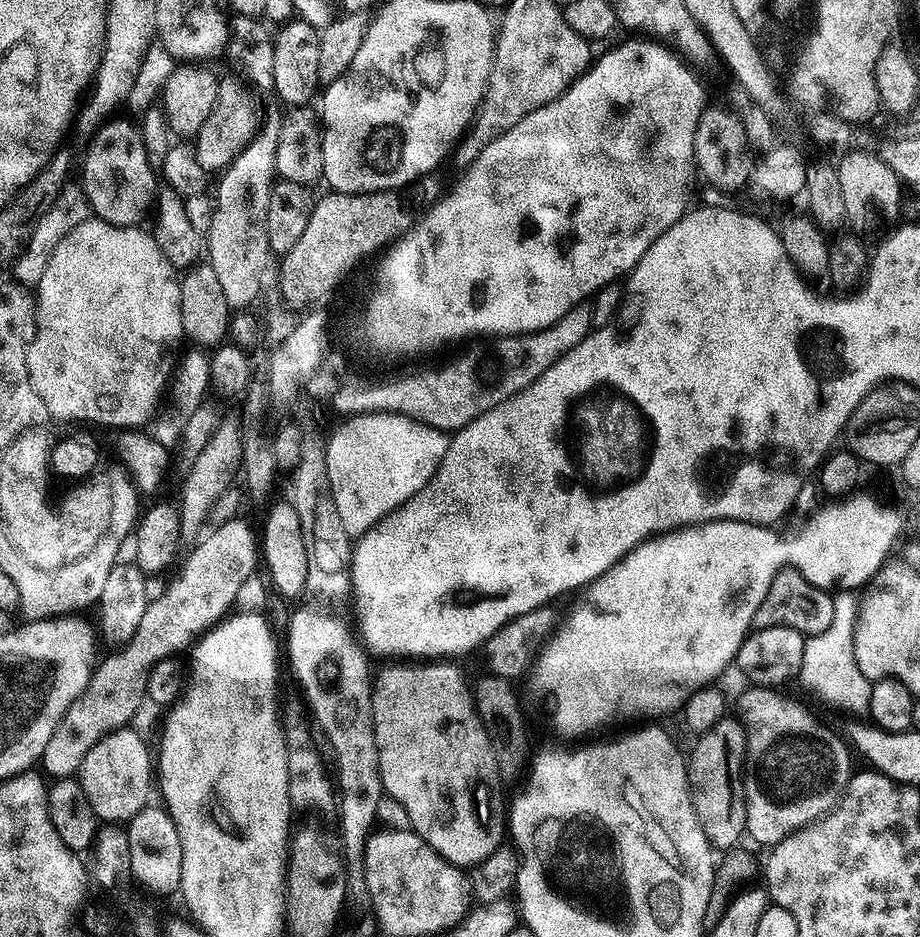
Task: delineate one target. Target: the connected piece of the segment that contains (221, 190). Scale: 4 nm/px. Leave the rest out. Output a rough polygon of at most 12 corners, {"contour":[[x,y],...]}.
{"contour":[[284,121],[219,175],[206,256],[232,310],[263,291]]}

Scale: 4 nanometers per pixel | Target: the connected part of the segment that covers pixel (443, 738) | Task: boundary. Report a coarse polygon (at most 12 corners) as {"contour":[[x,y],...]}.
{"contour":[[456,662],[374,676],[380,787],[461,870],[506,836]]}

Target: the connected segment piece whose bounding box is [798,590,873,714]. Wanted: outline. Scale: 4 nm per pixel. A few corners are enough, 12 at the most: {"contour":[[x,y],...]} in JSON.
{"contour":[[834,596],[834,622],[804,642],[799,683],[867,713],[873,681],[854,662],[861,601]]}

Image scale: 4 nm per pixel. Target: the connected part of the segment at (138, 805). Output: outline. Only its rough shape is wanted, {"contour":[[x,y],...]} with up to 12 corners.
{"contour":[[135,727],[104,736],[78,779],[97,821],[150,802],[154,756]]}

